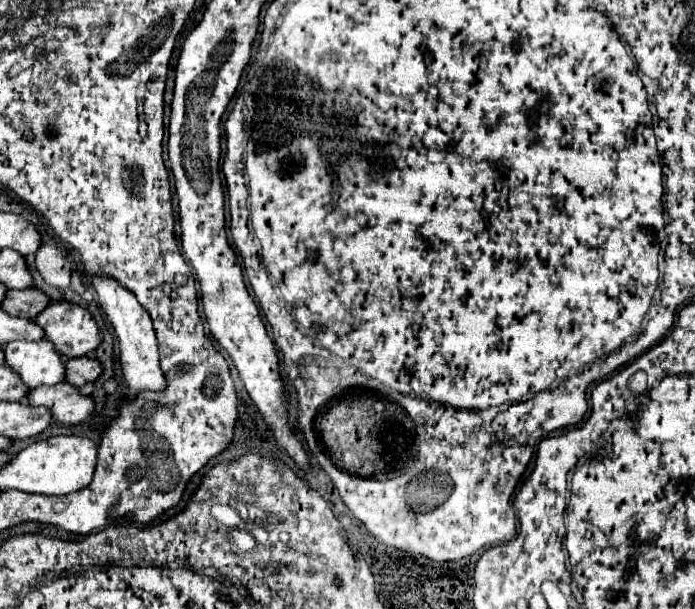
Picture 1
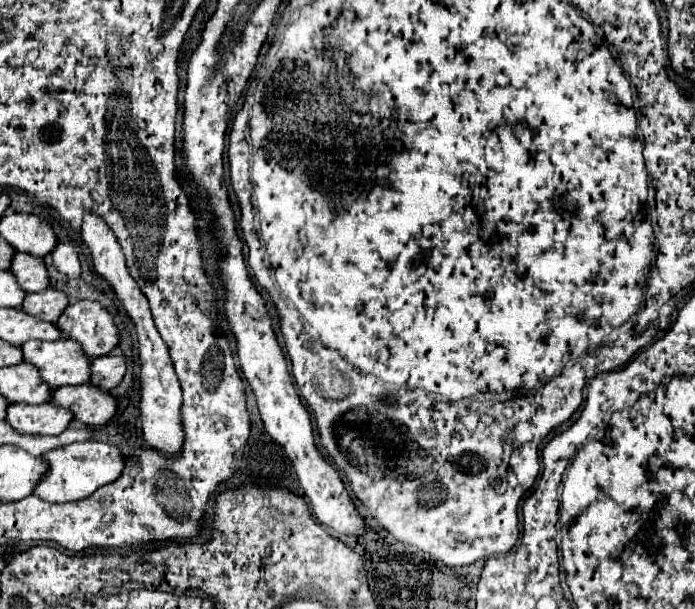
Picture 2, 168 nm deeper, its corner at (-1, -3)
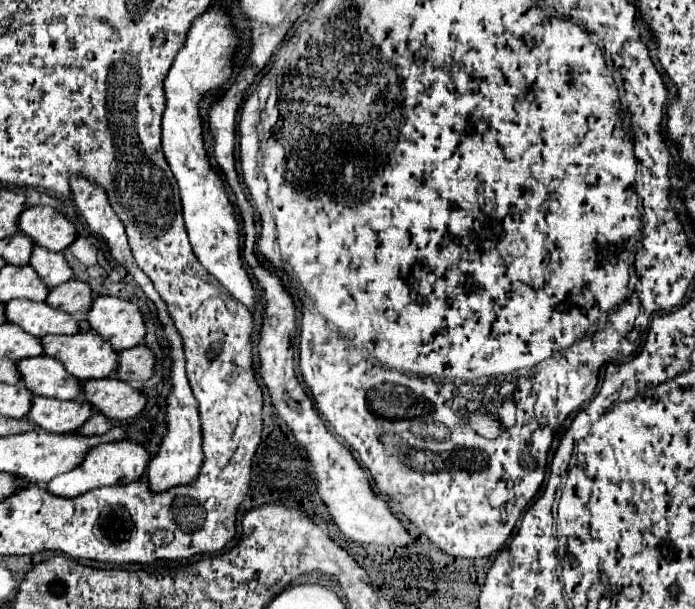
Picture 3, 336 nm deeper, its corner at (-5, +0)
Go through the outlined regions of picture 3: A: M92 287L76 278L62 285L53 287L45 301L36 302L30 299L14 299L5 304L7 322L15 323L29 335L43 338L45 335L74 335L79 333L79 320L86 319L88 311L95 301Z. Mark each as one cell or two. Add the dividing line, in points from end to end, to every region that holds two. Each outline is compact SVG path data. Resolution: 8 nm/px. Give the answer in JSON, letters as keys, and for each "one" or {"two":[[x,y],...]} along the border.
{"A":{"two":[[45,301],[58,310],[69,312],[78,320]]}}

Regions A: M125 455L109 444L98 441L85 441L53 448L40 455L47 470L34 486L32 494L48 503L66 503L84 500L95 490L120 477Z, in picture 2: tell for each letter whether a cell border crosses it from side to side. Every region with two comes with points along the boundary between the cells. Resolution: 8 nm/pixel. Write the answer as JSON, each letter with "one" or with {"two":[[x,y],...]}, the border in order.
{"A":"one"}

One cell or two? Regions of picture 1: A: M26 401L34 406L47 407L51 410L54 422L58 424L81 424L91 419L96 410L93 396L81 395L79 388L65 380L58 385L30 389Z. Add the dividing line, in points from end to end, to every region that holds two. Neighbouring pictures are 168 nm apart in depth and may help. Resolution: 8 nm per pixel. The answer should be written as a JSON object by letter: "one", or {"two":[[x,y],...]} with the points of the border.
{"A":"one"}

